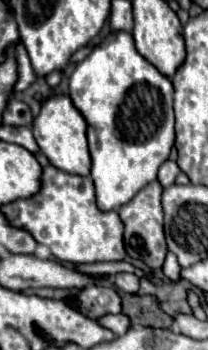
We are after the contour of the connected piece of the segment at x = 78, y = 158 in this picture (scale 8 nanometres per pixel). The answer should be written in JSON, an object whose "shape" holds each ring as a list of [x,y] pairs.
{"shape":[[[66,95],[52,97],[46,103],[42,103],[40,115],[34,119],[32,131],[34,131],[34,139],[40,151],[48,157],[48,161],[54,167],[70,175],[82,175],[82,177],[90,175],[92,163],[90,163],[90,153],[88,153],[88,143],[86,143],[86,121],[82,119],[82,115],[78,115],[78,109],[70,103]]]}

